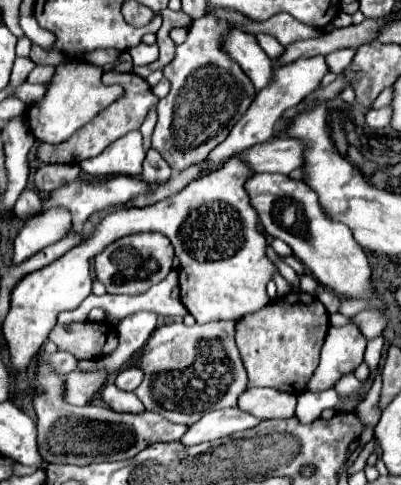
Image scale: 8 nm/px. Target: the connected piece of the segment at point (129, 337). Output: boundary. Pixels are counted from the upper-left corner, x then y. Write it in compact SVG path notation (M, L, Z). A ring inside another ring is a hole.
M144 311L144 313L134 313L122 319L122 323L116 327L120 345L118 349L102 359L94 361L78 361L78 371L106 371L106 373L118 373L118 369L132 359L132 355L138 353L150 339L158 325L158 315Z

